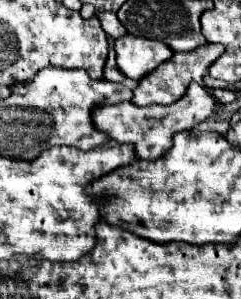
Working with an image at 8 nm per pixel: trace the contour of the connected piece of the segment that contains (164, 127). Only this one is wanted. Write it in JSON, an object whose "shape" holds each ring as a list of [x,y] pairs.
{"shape":[[[191,84],[185,92],[183,98],[173,102],[171,106],[145,106],[139,108],[131,102],[121,102],[121,104],[109,104],[109,106],[97,106],[93,108],[93,124],[97,130],[105,132],[109,140],[121,142],[121,144],[131,144],[135,148],[135,156],[139,160],[157,160],[161,158],[173,142],[173,134],[191,130],[205,118],[209,118],[215,112],[215,100],[205,92],[203,86]]]}

